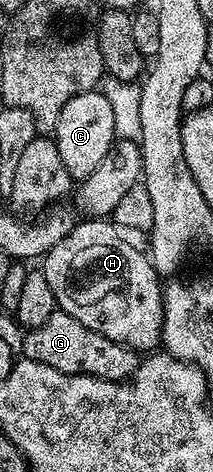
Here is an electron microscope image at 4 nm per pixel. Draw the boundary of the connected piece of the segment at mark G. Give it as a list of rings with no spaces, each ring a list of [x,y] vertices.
[[[62,310],[50,314],[36,328],[24,331],[22,355],[28,360],[53,366],[53,370],[61,370],[61,374],[96,376],[106,380],[127,379],[135,373],[141,359],[140,353],[134,348],[113,342],[113,338],[105,338],[105,334],[97,334],[97,330],[89,330],[89,326],[77,322],[77,318]]]

